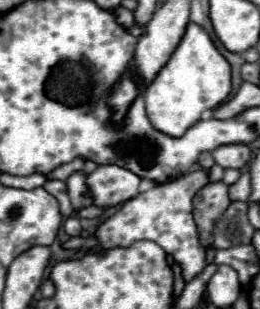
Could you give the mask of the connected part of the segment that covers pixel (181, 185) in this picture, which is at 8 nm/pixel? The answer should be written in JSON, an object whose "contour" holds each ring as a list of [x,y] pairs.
{"contour":[[[197,169],[181,175],[171,183],[155,185],[153,189],[139,193],[131,201],[123,203],[123,207],[97,229],[95,235],[101,247],[103,249],[129,247],[133,241],[151,239],[159,243],[177,263],[181,263],[185,281],[191,281],[205,269],[205,249],[199,243],[199,233],[193,219],[193,197],[207,183],[209,183],[207,171]]]}

